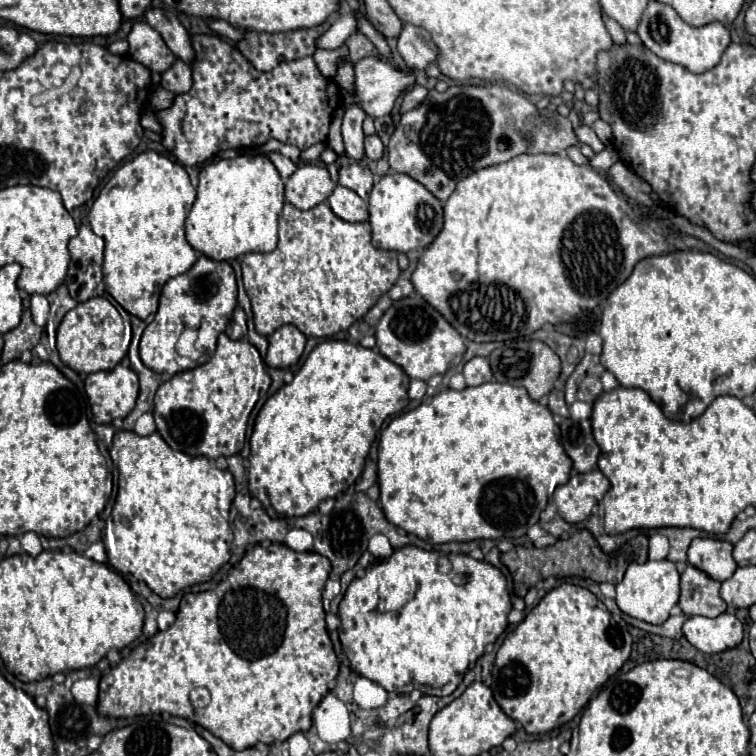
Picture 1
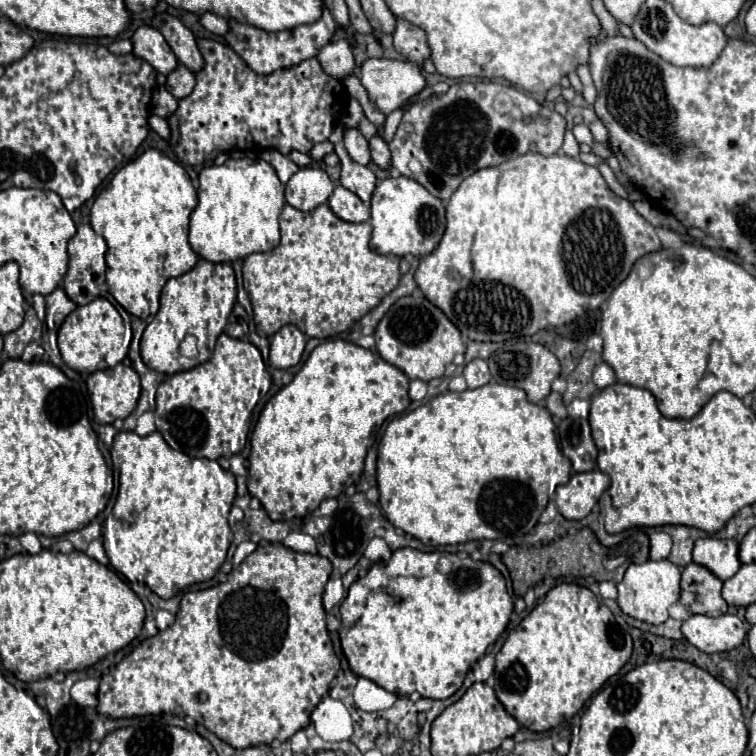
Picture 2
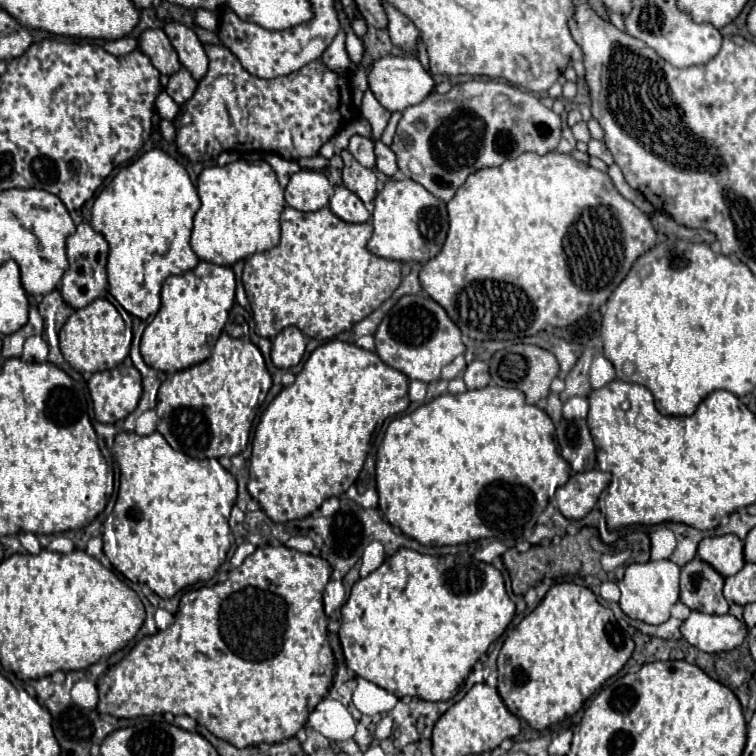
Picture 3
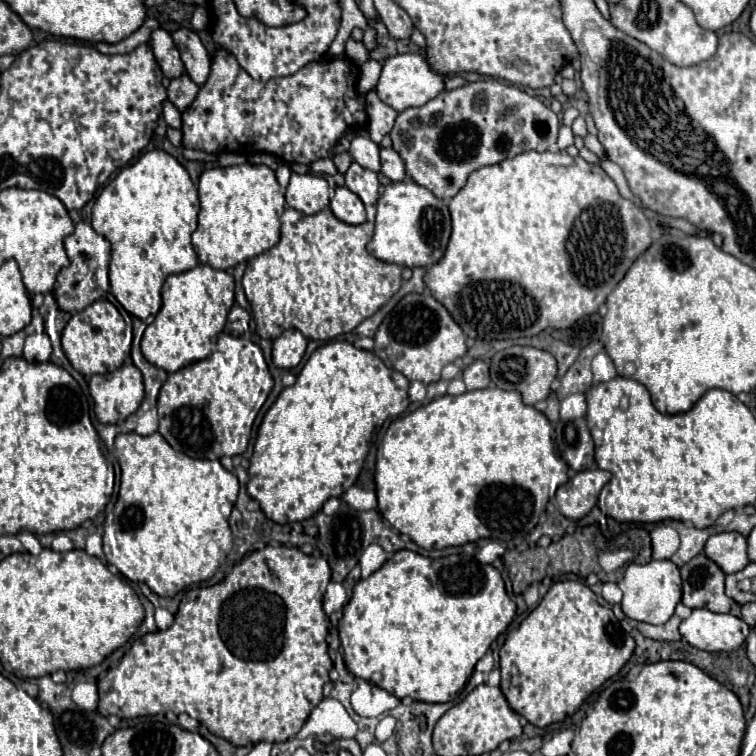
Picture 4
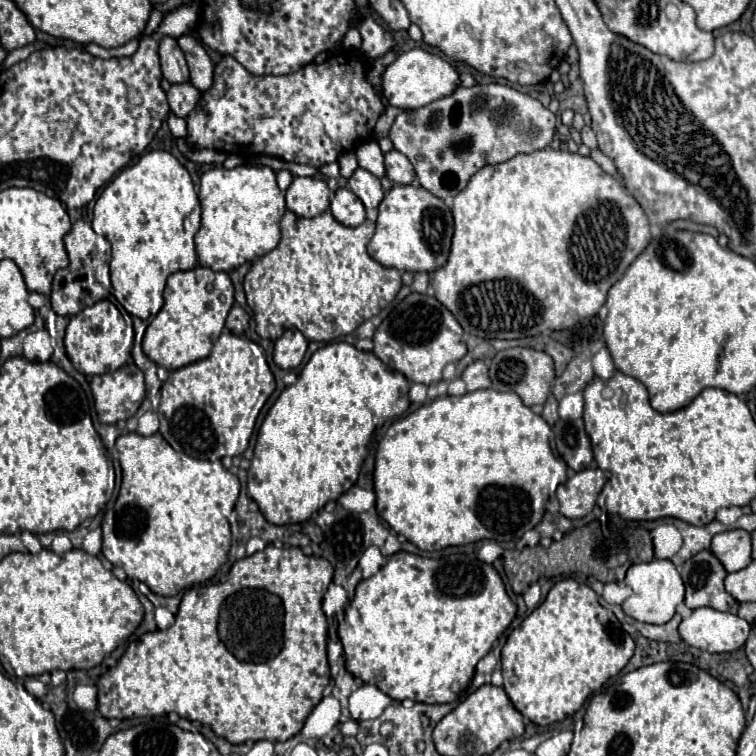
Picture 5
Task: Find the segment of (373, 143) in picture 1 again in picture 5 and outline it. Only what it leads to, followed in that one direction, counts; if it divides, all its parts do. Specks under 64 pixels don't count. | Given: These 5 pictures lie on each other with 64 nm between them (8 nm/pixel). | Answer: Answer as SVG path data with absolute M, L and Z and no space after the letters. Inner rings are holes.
M396 150L386 152L384 162L386 162L386 174L394 184L406 186L406 184L412 184L416 180L416 172L404 154L400 154Z

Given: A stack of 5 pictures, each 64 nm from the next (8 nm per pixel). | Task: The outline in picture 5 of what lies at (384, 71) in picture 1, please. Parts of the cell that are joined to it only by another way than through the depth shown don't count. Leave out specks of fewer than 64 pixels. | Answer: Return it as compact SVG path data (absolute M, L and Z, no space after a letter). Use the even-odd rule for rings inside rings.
M414 48L414 50L408 50L408 52L402 52L384 72L384 78L382 78L382 92L384 96L388 98L388 102L392 106L398 106L398 108L422 108L434 100L440 100L440 98L446 98L450 94L454 94L458 88L460 88L460 72L458 68L436 56L436 54L430 54L422 48Z

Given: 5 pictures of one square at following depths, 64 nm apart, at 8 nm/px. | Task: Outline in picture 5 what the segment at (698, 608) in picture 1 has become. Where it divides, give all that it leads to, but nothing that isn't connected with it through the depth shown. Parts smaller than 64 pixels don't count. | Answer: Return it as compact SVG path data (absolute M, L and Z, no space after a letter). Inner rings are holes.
M702 550L682 566L682 580L686 584L686 606L700 608L710 606L722 612L728 612L730 606L736 602L724 590L726 568L722 562L712 554L712 550Z

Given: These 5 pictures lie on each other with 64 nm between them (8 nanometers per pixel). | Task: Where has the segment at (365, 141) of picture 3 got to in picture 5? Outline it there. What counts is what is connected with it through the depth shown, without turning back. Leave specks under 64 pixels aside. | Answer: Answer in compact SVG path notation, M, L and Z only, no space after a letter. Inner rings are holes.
M368 142L368 144L360 144L360 148L356 148L356 158L360 168L372 172L378 178L386 176L386 166L384 166L384 152L380 150L378 142Z

